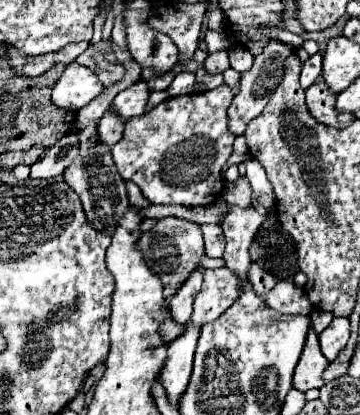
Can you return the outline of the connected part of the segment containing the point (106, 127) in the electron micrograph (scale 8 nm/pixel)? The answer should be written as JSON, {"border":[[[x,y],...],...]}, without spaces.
{"border":[[[107,110],[105,116],[99,120],[97,132],[101,136],[101,144],[105,144],[107,148],[111,148],[123,136],[123,120],[117,114],[113,114],[111,110]]]}

